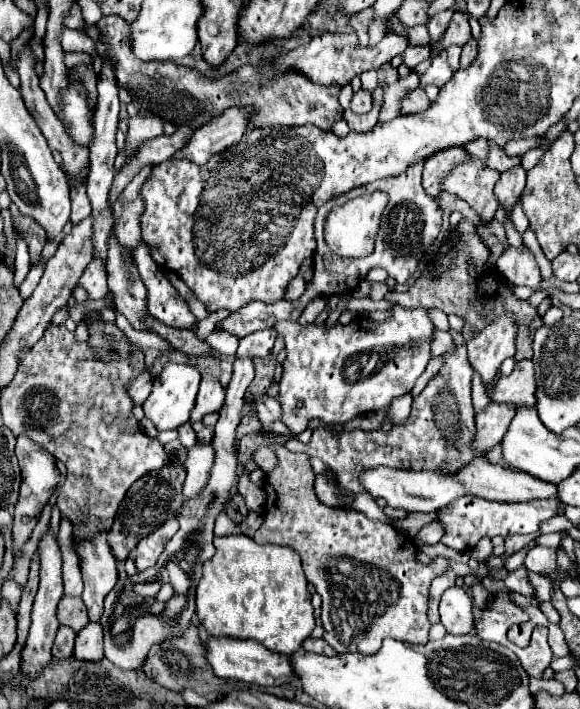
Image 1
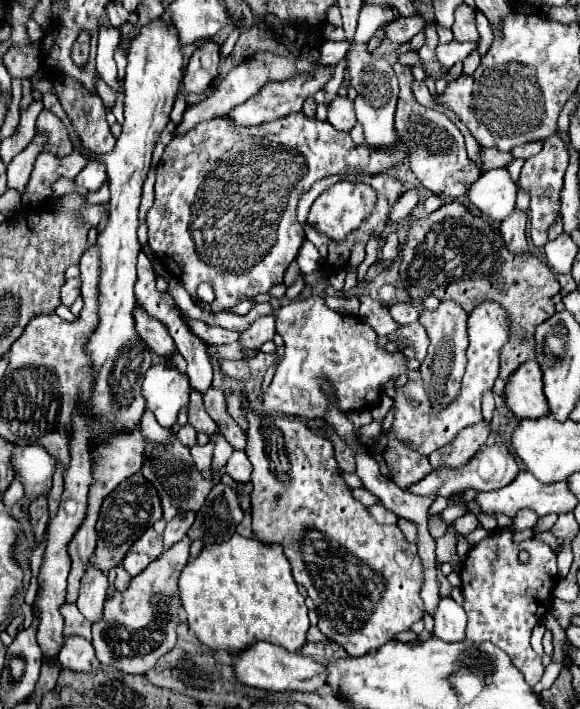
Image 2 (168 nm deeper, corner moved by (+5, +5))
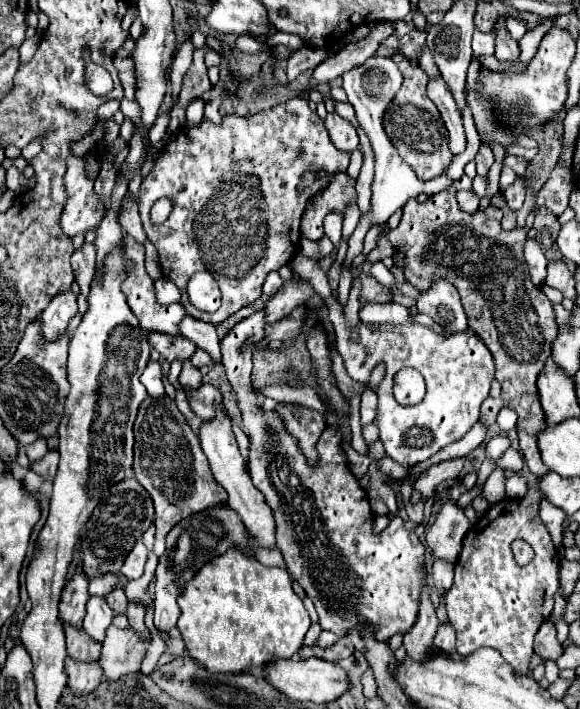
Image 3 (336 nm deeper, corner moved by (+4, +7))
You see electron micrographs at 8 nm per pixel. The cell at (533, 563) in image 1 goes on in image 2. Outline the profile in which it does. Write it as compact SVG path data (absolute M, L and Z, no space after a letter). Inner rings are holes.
M494 530L490 532L488 538L484 538L482 542L478 542L476 546L472 546L472 550L468 552L464 564L462 564L462 594L464 594L464 610L468 614L468 626L466 626L466 638L472 642L494 642L498 648L502 648L514 662L514 666L524 674L526 682L530 686L534 686L536 682L540 682L542 674L544 674L544 664L542 658L532 650L530 646L530 636L532 636L532 628L544 618L544 614L548 612L550 606L550 594L552 594L552 586L556 586L556 554L554 550L540 542L540 540L526 540L520 544L514 544L512 534L510 532L502 532L502 530ZM526 550L530 560L528 564L520 564L518 562L518 552Z

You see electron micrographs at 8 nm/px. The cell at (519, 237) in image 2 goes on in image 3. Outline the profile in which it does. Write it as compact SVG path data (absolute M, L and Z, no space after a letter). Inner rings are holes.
M517 178L507 190L505 190L505 200L507 200L507 206L511 210L519 210L523 206L523 200L525 200L525 180L523 178Z

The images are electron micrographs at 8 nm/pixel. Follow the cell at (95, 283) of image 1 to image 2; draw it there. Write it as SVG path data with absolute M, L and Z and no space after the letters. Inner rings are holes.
M80 278L68 280L68 282L62 286L62 304L72 306L72 302L80 296L80 286L82 286L82 280L80 280Z

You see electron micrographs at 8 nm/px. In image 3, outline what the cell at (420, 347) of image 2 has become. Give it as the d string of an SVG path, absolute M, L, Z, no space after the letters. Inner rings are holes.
M301 250L295 252L291 260L291 270L299 274L301 278L309 280L319 292L319 296L325 300L329 308L329 320L335 328L335 340L337 340L337 352L343 358L343 364L349 372L349 376L357 382L369 384L371 370L379 364L385 364L385 376L375 388L377 394L377 416L375 424L379 428L379 440L383 442L383 448L387 456L391 456L401 466L415 466L427 458L431 458L435 452L445 448L451 442L457 442L463 438L465 432L479 420L479 406L489 396L489 384L493 380L493 358L487 346L479 336L475 336L471 330L453 334L449 338L435 336L433 330L409 324L409 326L389 326L389 324L365 324L361 322L357 326L359 342L349 340L349 328L343 320L343 310L337 304L335 298L327 296L331 292L327 274L319 266L317 258L305 256ZM401 368L415 368L421 372L427 384L425 398L415 406L401 406L393 396L393 378Z

